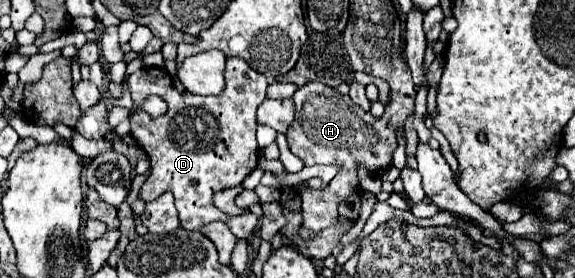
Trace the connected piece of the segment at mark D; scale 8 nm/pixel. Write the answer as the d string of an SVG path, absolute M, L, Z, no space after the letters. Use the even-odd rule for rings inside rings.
M228 57L226 87L220 95L210 97L178 93L166 69L148 67L148 95L160 95L168 103L168 113L152 119L142 109L136 109L130 117L130 133L150 159L150 175L140 189L140 199L152 201L160 193L172 191L184 229L194 231L212 221L222 221L236 237L248 239L258 217L254 213L226 215L214 205L214 195L240 185L258 167L260 147L256 143L254 113L266 99L266 87L266 77L240 57Z

